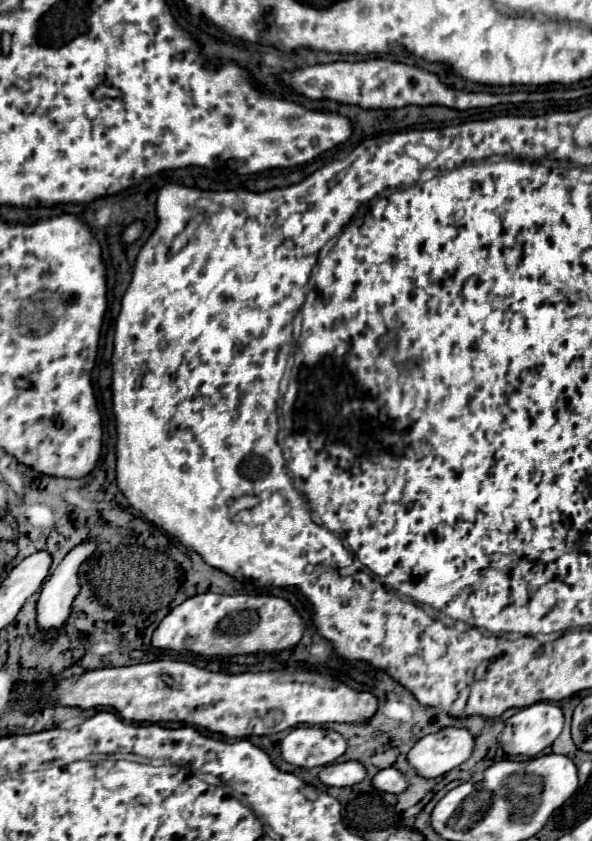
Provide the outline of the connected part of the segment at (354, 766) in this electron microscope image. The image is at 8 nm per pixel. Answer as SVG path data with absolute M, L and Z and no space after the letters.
M359 761L333 763L319 771L319 781L327 787L349 787L361 783L367 777L365 767Z

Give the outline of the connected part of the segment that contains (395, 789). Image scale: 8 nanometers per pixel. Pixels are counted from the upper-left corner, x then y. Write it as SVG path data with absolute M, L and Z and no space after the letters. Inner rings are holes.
M389 767L379 771L373 779L371 779L373 787L383 791L383 793L403 793L407 789L407 779L403 773L399 773L397 769Z

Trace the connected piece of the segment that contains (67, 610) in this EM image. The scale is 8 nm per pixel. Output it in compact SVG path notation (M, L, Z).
M85 541L73 551L67 553L67 557L59 563L51 579L41 587L41 595L37 601L37 623L43 629L51 629L57 633L61 625L67 621L71 615L71 603L77 597L79 591L79 567L81 563L93 555L95 543Z

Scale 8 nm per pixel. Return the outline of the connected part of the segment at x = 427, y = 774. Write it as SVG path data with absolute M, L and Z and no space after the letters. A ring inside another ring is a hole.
M445 727L419 739L407 753L407 761L419 777L435 779L465 763L473 753L473 743L473 735L467 729Z

